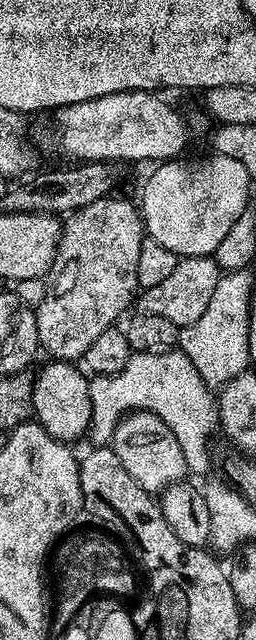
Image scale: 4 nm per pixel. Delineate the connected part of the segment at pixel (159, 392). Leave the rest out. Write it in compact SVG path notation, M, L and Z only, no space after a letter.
M181 349L133 352L122 371L108 377L93 376L88 390L92 404L92 423L88 426L86 437L92 440L93 446L104 447L111 442L116 425L125 413L153 413L174 433L188 467L187 472L204 475L209 471L210 453L206 447L208 435L218 425L218 407L211 388L205 384L194 363Z

